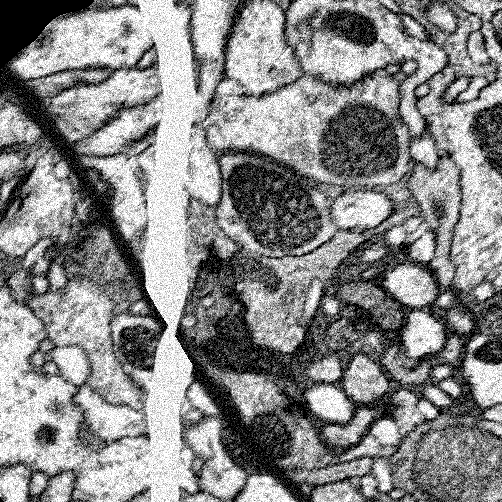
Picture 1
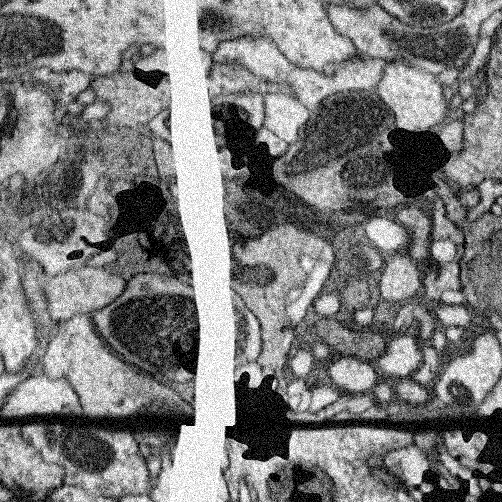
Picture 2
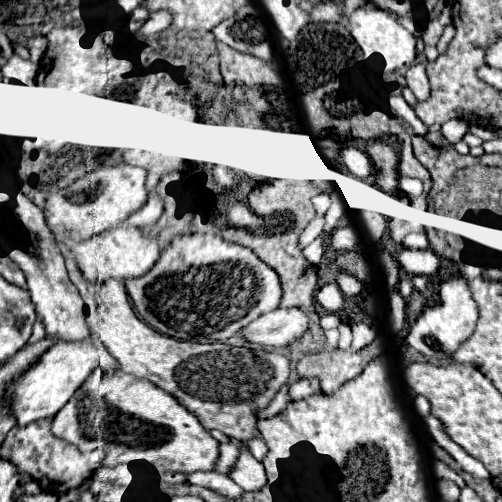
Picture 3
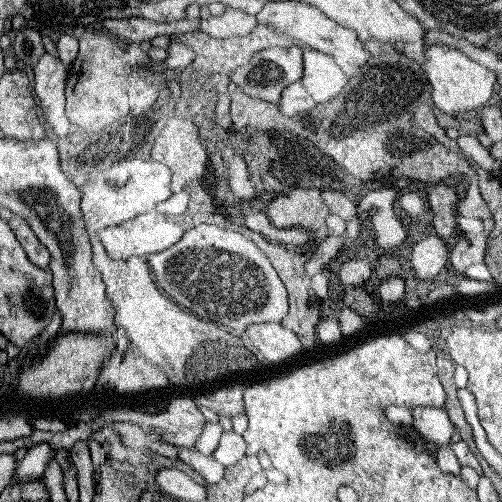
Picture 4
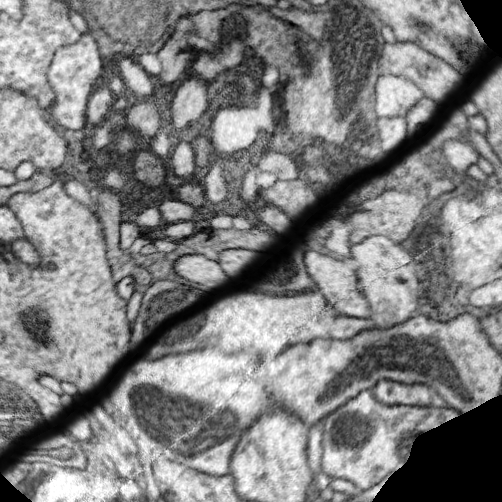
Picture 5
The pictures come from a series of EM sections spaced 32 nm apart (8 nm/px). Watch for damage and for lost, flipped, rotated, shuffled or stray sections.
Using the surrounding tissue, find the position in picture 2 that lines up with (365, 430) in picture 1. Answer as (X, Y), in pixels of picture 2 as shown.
(431, 238)

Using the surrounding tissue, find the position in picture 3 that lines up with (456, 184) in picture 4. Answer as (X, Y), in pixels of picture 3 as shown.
(391, 145)

